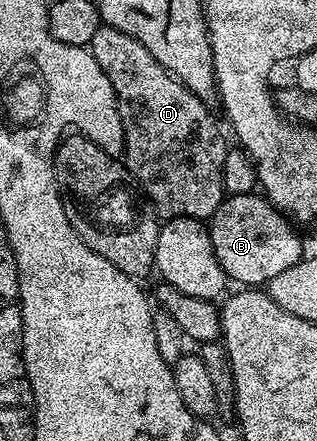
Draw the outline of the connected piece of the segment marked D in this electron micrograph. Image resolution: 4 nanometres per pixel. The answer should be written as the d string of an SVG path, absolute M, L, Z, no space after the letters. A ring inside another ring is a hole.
M103 23L92 35L88 46L90 54L100 63L100 71L108 75L108 83L112 83L112 91L116 95L116 103L120 111L120 119L124 127L124 164L131 178L147 193L149 204L153 205L159 218L196 217L209 219L214 216L218 204L224 199L222 188L222 168L228 142L222 138L218 130L218 121L210 114L211 106L201 101L184 83L177 81L171 73L132 35L124 35L124 31L116 31L116 27Z

